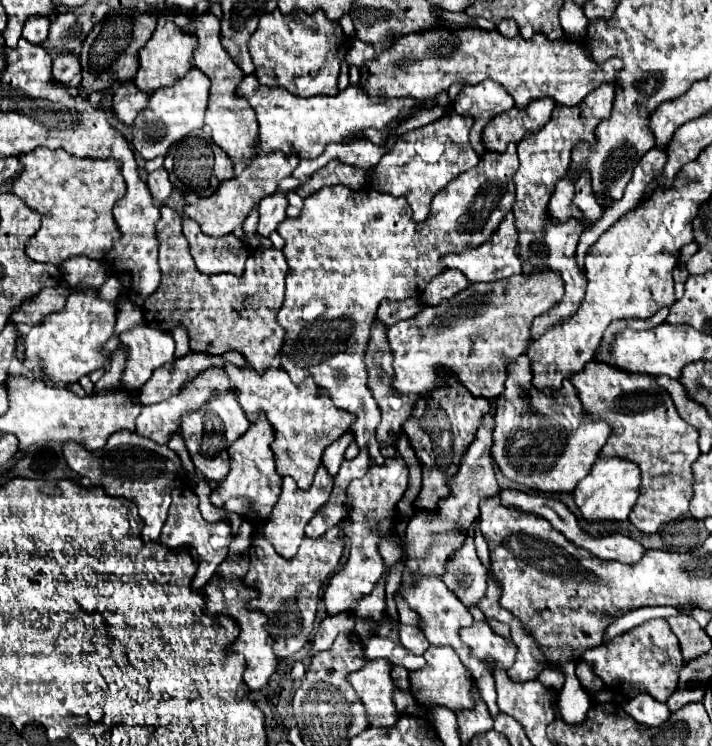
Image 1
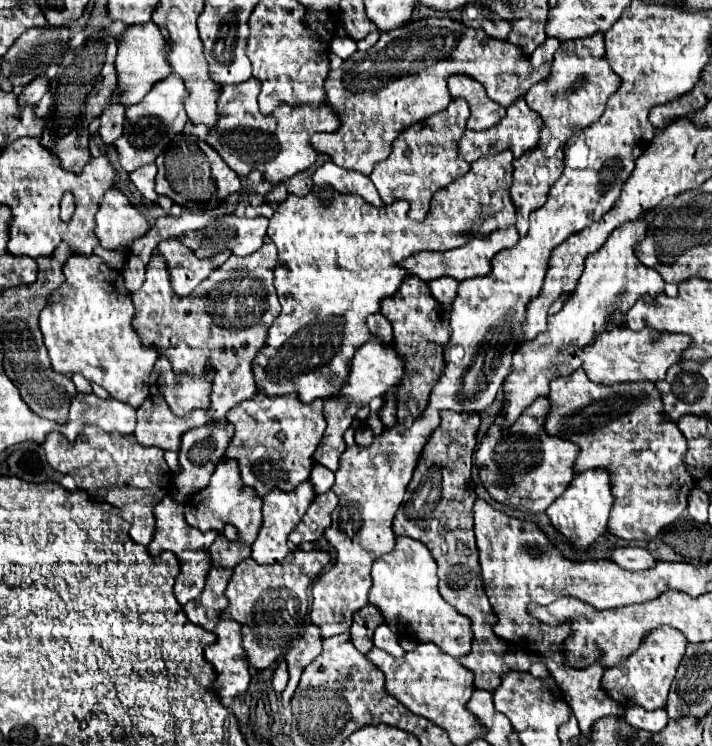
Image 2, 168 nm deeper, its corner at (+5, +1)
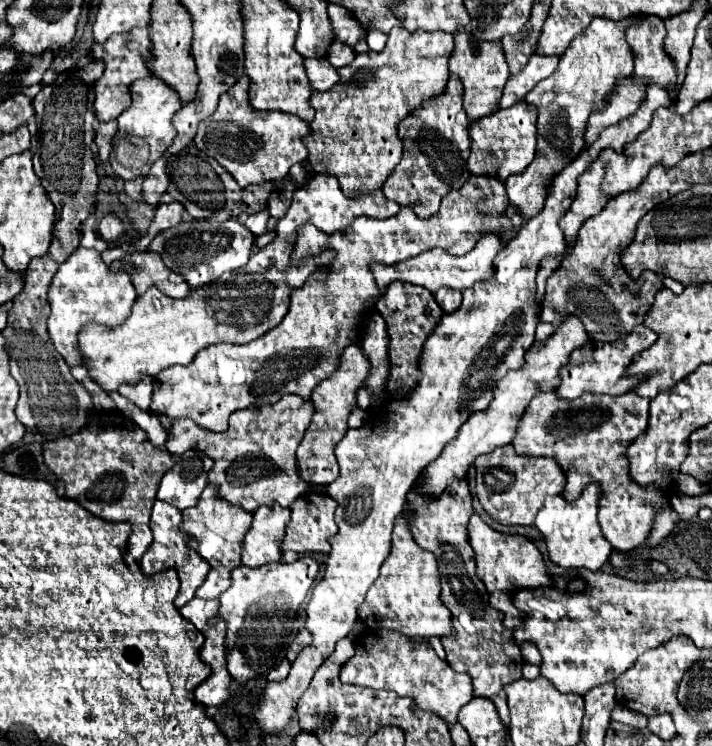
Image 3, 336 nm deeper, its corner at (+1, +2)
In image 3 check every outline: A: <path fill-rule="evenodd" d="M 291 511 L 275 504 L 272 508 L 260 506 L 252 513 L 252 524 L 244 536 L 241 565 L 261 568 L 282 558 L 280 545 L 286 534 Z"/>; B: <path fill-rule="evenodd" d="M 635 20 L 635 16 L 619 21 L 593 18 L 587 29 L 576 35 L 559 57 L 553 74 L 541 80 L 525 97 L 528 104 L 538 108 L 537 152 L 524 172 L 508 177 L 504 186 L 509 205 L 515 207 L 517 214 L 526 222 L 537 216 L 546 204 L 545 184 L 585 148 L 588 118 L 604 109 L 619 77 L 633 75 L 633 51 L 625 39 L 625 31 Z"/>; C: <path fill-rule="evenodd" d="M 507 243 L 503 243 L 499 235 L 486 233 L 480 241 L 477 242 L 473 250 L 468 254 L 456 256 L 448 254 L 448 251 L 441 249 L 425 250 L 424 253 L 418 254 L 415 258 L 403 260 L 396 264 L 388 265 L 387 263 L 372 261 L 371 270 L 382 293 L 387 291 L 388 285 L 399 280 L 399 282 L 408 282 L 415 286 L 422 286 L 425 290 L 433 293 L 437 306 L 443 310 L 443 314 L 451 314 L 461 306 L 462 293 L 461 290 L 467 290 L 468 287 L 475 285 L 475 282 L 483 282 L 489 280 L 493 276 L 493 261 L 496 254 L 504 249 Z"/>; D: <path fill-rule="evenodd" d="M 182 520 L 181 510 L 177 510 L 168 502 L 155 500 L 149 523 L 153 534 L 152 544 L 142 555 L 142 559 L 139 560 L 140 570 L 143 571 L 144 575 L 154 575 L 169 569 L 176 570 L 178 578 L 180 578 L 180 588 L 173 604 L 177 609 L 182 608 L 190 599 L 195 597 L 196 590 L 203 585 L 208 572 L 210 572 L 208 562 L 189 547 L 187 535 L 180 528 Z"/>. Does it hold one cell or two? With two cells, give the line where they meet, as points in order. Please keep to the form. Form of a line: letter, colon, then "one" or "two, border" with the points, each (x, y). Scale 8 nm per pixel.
A: one
B: one
C: two, border (460, 291), (458, 289), (440, 287), (433, 293)
D: one

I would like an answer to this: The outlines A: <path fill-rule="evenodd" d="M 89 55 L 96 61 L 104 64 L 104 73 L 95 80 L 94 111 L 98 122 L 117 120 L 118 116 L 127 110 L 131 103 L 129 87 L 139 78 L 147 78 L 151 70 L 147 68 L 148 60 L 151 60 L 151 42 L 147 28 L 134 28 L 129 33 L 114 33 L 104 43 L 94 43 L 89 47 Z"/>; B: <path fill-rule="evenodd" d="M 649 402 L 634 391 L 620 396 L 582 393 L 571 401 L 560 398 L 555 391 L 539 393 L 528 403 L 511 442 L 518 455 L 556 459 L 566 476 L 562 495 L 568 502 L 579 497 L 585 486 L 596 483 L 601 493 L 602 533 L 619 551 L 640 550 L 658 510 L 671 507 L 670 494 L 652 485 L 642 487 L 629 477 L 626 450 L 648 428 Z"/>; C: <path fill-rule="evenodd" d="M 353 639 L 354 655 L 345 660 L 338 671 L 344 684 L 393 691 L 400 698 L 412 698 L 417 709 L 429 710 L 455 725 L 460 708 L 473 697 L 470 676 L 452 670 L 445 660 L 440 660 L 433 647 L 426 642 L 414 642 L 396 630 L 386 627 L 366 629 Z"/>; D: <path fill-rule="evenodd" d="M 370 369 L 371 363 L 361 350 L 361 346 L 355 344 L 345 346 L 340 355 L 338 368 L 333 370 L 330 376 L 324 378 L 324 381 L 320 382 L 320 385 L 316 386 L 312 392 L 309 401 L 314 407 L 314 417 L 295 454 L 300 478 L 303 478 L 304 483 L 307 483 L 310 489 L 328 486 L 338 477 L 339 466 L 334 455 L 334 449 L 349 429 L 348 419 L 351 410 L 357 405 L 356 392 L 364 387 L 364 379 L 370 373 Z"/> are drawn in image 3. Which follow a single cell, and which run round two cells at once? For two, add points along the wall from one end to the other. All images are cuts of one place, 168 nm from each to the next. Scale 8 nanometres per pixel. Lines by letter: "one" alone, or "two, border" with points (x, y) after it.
A: one
B: one
C: one
D: one

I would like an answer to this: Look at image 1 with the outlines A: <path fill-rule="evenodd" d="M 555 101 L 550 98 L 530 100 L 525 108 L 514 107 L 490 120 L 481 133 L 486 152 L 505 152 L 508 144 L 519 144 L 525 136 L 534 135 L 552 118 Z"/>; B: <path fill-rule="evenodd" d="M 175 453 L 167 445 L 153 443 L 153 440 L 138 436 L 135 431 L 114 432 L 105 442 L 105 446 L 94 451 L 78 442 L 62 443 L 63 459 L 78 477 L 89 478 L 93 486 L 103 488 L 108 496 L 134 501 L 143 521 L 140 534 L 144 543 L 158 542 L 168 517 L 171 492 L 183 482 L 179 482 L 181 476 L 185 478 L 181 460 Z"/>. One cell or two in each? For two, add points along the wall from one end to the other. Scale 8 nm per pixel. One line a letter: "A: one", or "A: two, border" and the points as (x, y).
A: one
B: one

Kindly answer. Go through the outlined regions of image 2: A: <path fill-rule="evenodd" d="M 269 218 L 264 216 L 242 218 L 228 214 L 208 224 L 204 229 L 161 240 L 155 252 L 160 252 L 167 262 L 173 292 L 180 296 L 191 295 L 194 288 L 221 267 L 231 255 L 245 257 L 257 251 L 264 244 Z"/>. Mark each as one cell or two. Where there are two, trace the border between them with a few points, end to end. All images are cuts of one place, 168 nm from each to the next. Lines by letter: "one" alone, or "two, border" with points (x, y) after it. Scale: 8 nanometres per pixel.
A: two, border (180, 236), (181, 241), (199, 258), (210, 257), (226, 249), (233, 254)

